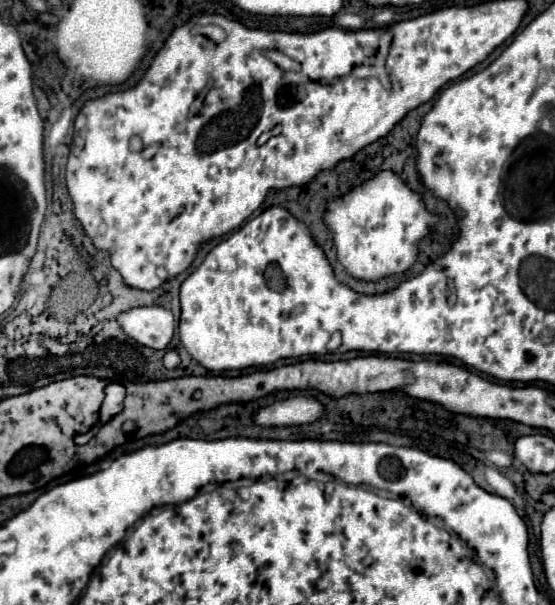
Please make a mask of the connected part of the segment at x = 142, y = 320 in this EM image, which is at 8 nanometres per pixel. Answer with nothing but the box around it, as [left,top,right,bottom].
[117,305,176,350]

